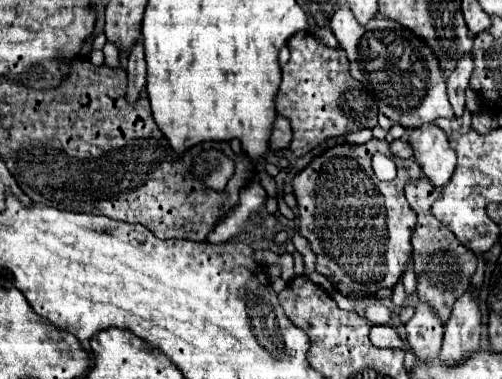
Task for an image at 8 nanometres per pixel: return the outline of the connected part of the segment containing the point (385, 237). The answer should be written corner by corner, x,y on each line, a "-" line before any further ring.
370,139
364,145
334,145
320,153
316,159
312,159
292,181
294,195
298,201
298,231
302,237
308,239
316,255
316,271
328,277
342,295
348,295
350,291
374,293
380,287
394,287
400,275
404,273
412,253
410,237
416,225
416,213
406,201
404,187
406,183
418,179
422,175
422,169
414,159
394,159
398,175
392,183
384,183
374,175
370,165
370,157
374,153
392,157
388,141

